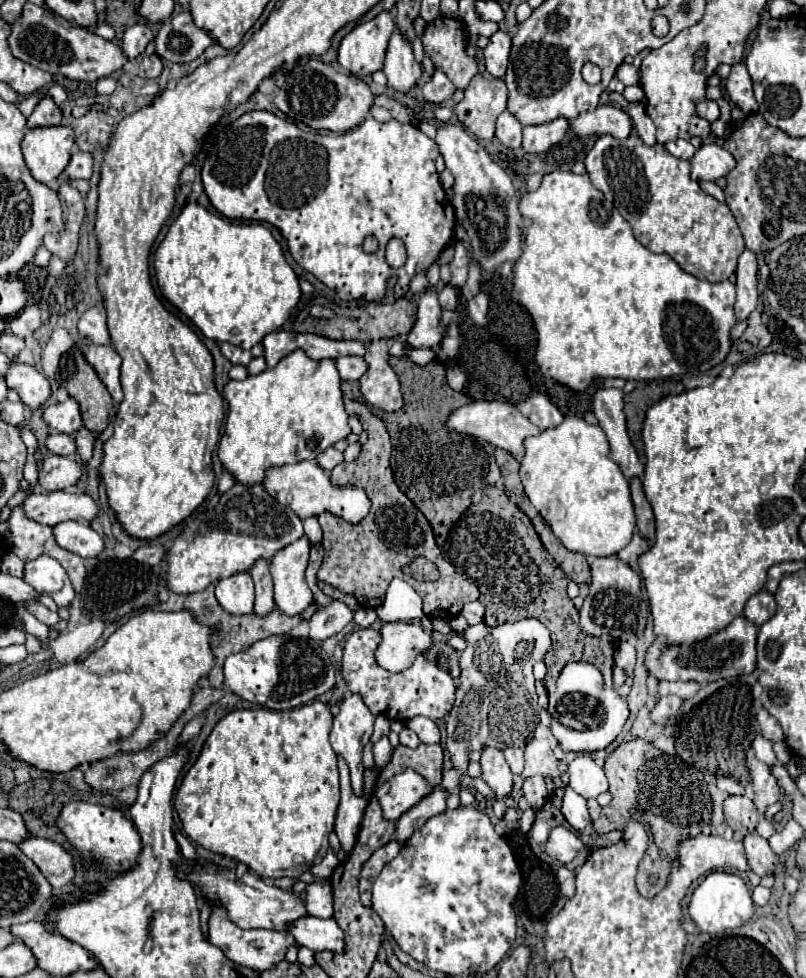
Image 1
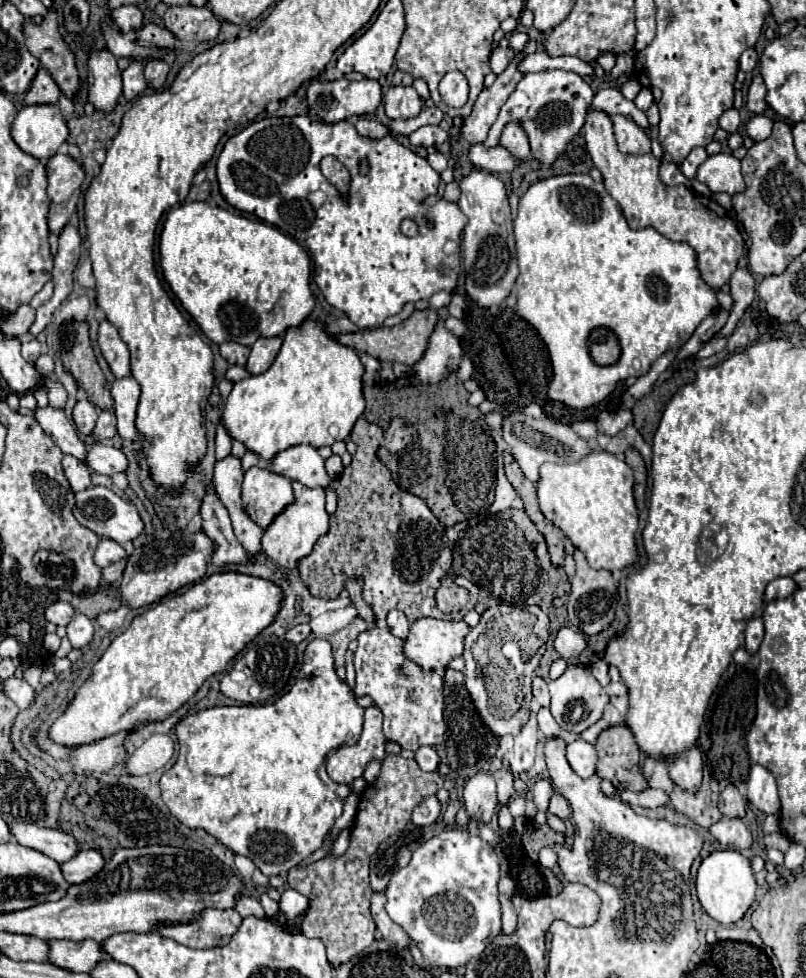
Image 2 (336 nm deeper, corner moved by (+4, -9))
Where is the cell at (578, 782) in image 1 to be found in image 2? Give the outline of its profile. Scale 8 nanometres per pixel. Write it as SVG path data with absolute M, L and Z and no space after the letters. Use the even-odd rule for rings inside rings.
M573 741L567 745L567 761L581 779L589 779L595 773L597 763L595 747L585 741Z

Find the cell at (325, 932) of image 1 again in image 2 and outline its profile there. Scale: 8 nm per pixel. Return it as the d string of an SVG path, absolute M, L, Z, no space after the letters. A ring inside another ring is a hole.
M243 895L243 897L237 901L237 907L235 907L235 909L237 909L243 917L249 917L249 915L259 917L259 919L263 919L263 917L265 917L265 911L263 911L261 903L259 903L257 899L249 897L249 895Z

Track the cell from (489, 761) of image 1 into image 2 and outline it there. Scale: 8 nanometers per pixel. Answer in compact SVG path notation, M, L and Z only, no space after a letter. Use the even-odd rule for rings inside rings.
M491 773L473 775L463 789L463 801L471 819L483 821L483 823L491 821L499 805L493 775Z

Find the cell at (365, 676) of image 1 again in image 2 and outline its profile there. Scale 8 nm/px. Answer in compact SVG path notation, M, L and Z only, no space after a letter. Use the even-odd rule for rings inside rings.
M373 627L369 631L359 633L357 649L353 657L355 665L355 695L369 695L375 705L383 711L383 731L389 741L401 745L401 749L415 751L419 745L439 745L443 743L445 735L445 721L443 721L443 677L435 671L423 671L417 663L403 657L403 641L393 637L387 627Z

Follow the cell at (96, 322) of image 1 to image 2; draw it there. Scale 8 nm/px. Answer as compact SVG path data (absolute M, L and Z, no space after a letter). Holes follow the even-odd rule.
M103 319L99 323L99 347L101 347L101 353L103 353L105 361L109 363L115 377L131 375L131 371L129 371L129 349L123 343L123 339L119 337L117 329L107 319Z

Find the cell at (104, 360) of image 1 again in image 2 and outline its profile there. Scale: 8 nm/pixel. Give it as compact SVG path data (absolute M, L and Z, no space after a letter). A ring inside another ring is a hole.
M121 377L111 383L111 397L115 401L117 433L121 439L137 441L139 433L135 429L135 411L139 403L139 385L133 377Z

